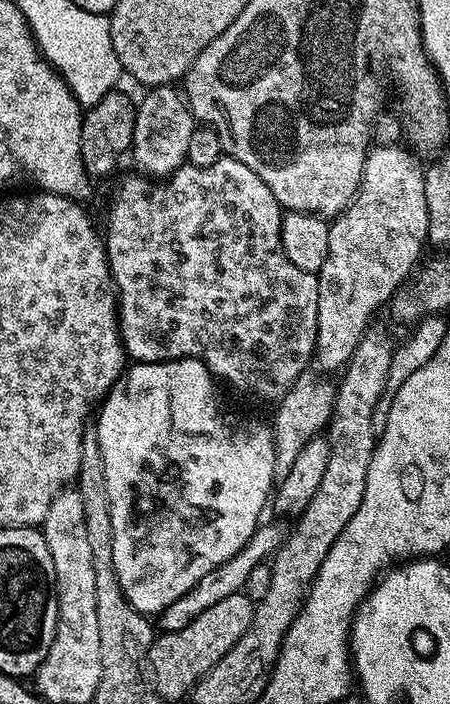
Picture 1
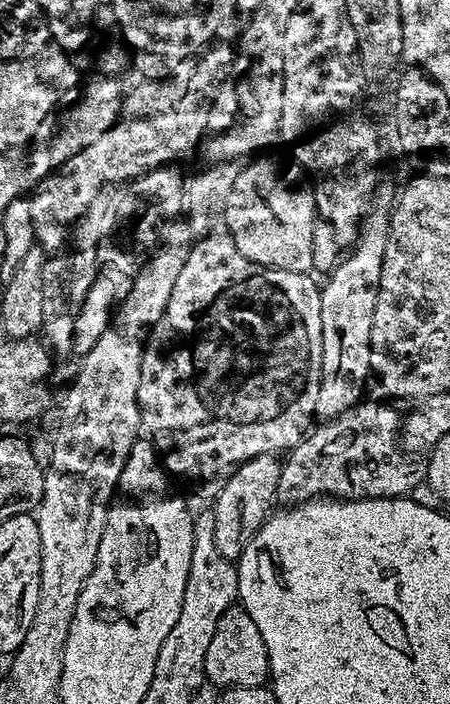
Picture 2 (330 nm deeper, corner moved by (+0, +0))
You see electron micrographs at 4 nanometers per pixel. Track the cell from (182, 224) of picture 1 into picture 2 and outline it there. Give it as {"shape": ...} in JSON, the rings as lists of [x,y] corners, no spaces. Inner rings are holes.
{"shape":[[[214,226],[206,236],[199,237],[189,248],[186,266],[182,266],[182,270],[178,273],[174,291],[170,293],[170,302],[166,302],[162,318],[148,334],[148,343],[144,346],[142,366],[138,374],[136,404],[140,407],[143,431],[162,457],[165,469],[175,479],[177,476],[190,491],[197,492],[200,496],[214,498],[220,493],[222,486],[226,486],[226,482],[234,474],[234,470],[238,470],[238,466],[262,454],[287,453],[299,444],[313,427],[318,406],[318,386],[322,378],[322,302],[321,285],[315,284],[312,278],[308,274],[274,270],[258,262],[250,262],[250,258],[246,258],[246,254],[242,254],[242,250],[234,246],[234,238],[223,226]]]}

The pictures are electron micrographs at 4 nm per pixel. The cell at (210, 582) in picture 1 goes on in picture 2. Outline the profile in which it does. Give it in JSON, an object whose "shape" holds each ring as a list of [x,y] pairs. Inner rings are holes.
{"shape":[[[371,398],[365,399],[363,402],[356,404],[350,410],[346,410],[346,414],[342,414],[334,420],[321,423],[315,430],[309,431],[308,435],[296,444],[287,453],[286,459],[280,465],[280,481],[278,482],[277,497],[288,499],[289,505],[305,504],[307,500],[315,500],[317,498],[339,498],[342,500],[395,500],[404,498],[411,494],[416,487],[425,483],[426,468],[423,463],[420,464],[419,459],[413,458],[409,453],[405,452],[400,446],[400,425],[402,423],[401,413],[396,413],[388,404],[375,404]]]}

